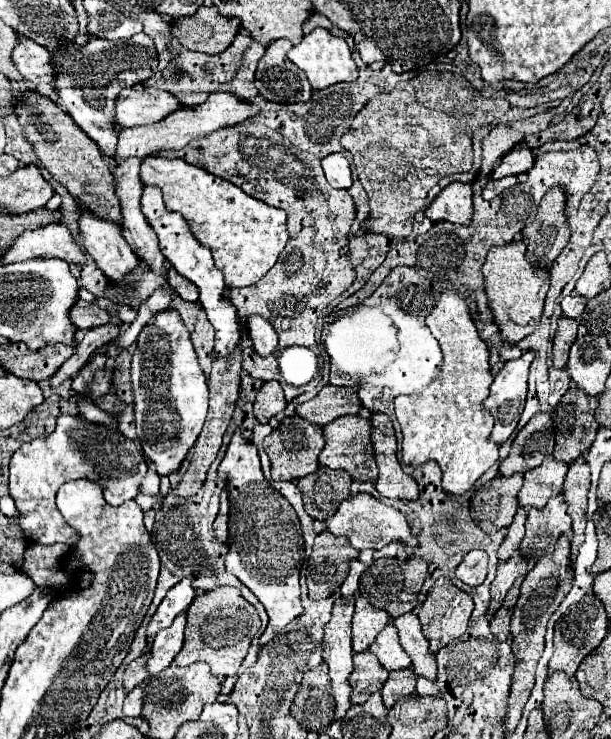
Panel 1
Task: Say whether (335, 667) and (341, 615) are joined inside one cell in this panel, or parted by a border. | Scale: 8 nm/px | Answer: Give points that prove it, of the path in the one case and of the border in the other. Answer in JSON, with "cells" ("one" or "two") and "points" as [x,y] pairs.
{"cells":"one","points":[[336,641]]}

